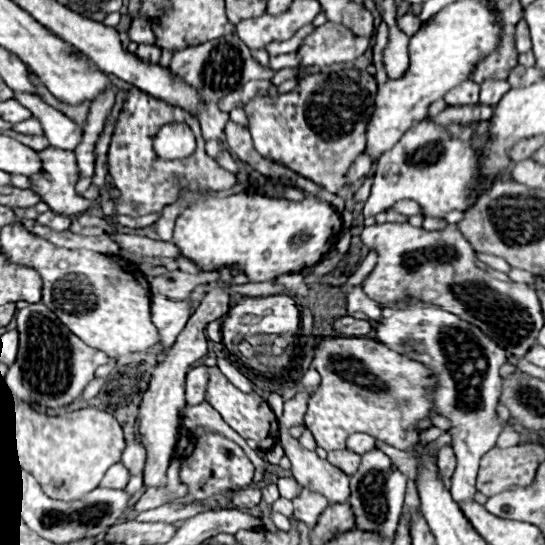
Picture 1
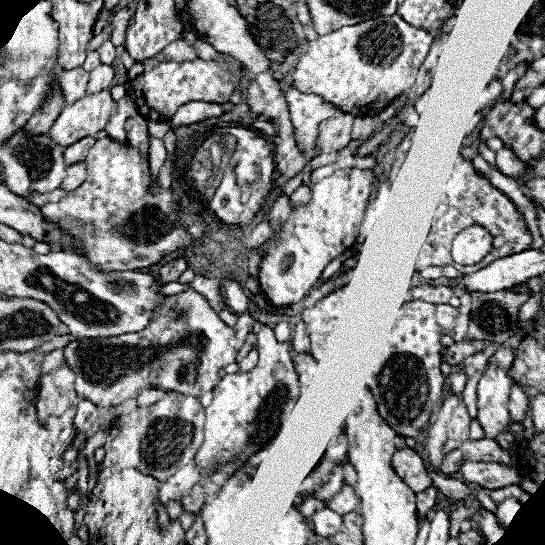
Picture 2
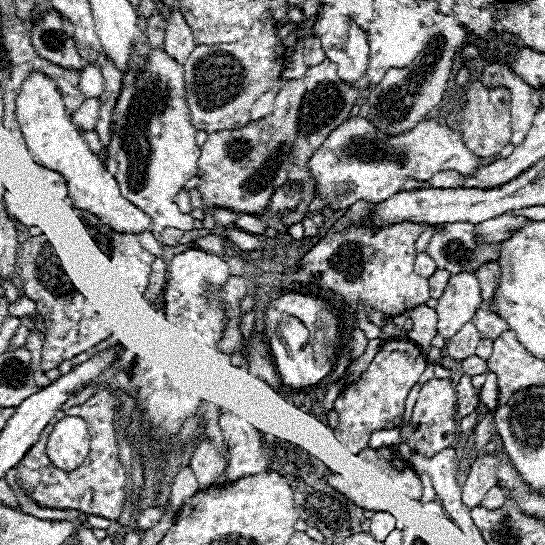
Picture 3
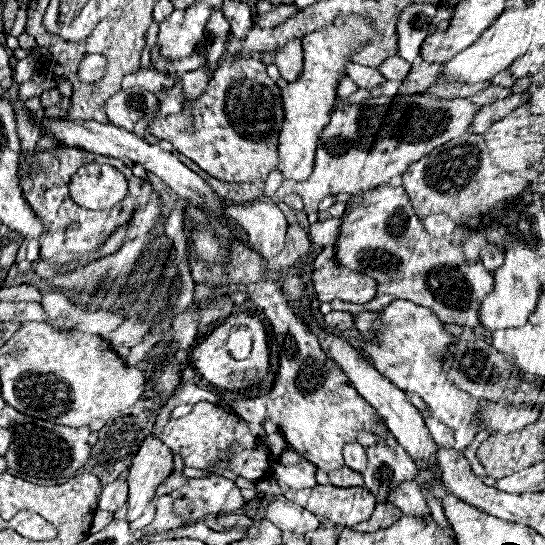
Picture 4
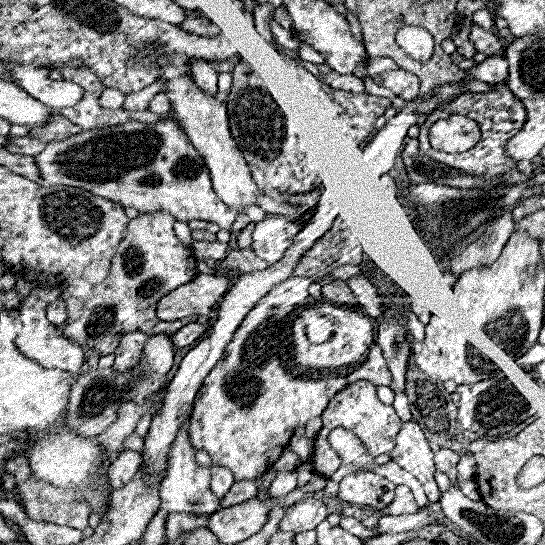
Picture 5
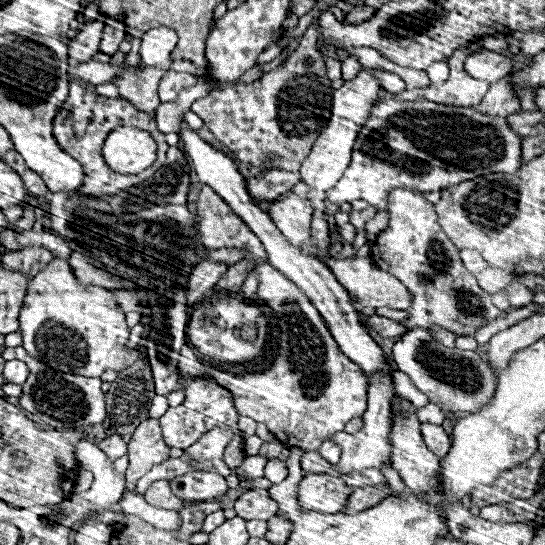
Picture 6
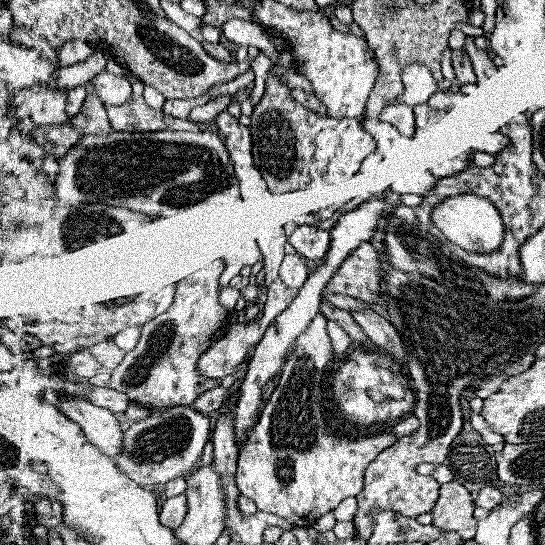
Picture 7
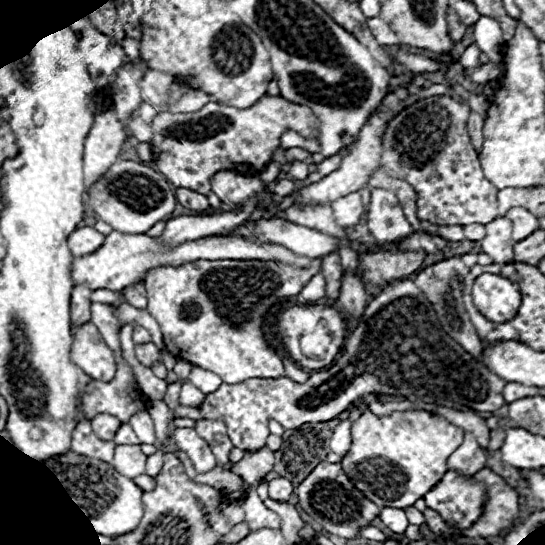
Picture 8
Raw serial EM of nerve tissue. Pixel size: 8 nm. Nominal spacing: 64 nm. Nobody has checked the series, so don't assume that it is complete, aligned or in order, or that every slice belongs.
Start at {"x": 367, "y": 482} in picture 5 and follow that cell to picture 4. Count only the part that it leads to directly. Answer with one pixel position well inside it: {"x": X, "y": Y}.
{"x": 211, "y": 495}

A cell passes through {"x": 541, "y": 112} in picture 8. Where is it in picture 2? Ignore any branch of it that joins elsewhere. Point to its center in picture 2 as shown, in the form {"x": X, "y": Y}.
{"x": 493, "y": 387}

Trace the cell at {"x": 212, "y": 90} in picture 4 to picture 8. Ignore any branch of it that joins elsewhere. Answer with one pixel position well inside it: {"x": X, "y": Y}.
{"x": 427, "y": 146}

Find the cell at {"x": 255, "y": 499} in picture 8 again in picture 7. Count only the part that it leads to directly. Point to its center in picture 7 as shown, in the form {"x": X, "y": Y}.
{"x": 494, "y": 532}

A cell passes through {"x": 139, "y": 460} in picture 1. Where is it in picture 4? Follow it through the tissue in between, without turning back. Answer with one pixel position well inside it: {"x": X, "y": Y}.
{"x": 113, "y": 495}

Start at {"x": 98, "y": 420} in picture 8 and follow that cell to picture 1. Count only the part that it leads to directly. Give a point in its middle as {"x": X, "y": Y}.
{"x": 306, "y": 509}

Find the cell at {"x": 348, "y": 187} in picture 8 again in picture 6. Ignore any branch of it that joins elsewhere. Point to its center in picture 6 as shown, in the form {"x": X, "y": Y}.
{"x": 351, "y": 105}

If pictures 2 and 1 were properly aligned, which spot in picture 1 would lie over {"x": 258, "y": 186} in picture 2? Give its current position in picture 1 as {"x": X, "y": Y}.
{"x": 253, "y": 307}

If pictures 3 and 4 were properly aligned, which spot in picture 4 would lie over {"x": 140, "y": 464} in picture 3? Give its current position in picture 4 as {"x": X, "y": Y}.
{"x": 109, "y": 268}

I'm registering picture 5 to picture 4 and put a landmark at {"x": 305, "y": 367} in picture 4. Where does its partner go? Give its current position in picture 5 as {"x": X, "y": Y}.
{"x": 239, "y": 372}

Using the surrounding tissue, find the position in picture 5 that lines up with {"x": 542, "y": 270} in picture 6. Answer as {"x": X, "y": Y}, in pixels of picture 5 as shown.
{"x": 31, "y": 282}

